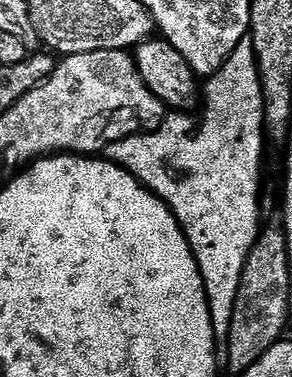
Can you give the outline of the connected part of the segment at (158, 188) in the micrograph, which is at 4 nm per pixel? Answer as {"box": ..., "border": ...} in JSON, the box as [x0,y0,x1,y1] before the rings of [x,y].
{"box":[106,42,266,322],"border":[[[242,42],[239,44],[228,55],[228,61],[214,75],[207,77],[205,84],[208,85],[205,88],[203,85],[202,88],[202,96],[204,92],[204,113],[201,114],[200,120],[195,120],[192,116],[184,116],[188,114],[165,115],[151,130],[144,130],[139,134],[131,136],[123,136],[121,140],[115,140],[115,142],[109,144],[106,149],[106,158],[110,162],[114,162],[118,166],[125,168],[134,178],[138,178],[144,183],[144,187],[149,188],[161,202],[168,205],[168,209],[176,216],[176,220],[179,222],[181,228],[183,228],[185,236],[188,237],[188,245],[191,246],[192,253],[196,255],[196,261],[204,279],[204,289],[208,295],[208,305],[212,311],[212,319],[216,322],[224,322],[228,320],[229,313],[235,304],[237,284],[240,281],[241,274],[243,274],[248,252],[256,244],[258,231],[262,226],[262,223],[260,224],[260,167],[264,164],[264,144],[266,145],[266,137],[262,121],[260,73],[256,71],[256,53],[253,52],[251,43]]]}

